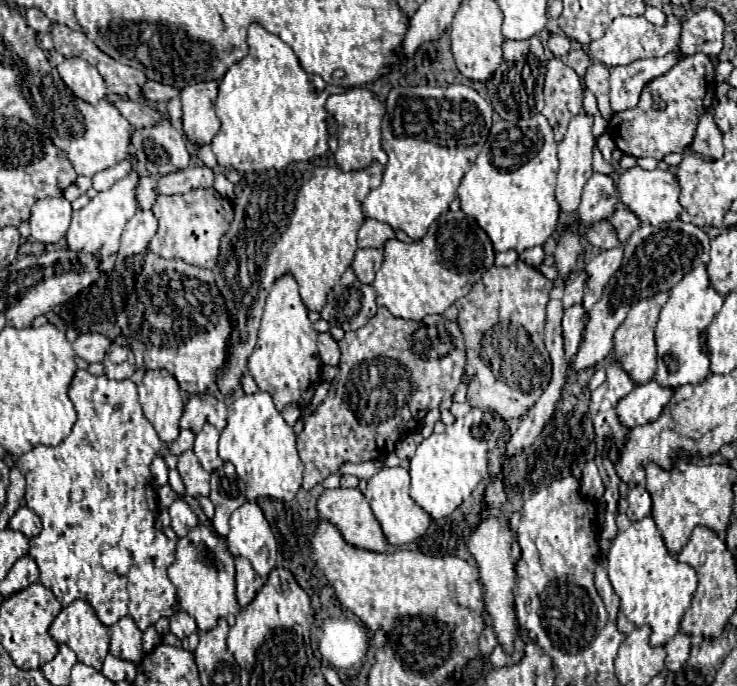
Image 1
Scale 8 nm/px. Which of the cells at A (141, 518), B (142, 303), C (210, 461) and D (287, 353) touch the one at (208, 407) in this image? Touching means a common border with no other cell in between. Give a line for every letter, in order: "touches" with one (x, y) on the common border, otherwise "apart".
A: apart
B: touches (198, 393)
C: touches (211, 425)
D: apart

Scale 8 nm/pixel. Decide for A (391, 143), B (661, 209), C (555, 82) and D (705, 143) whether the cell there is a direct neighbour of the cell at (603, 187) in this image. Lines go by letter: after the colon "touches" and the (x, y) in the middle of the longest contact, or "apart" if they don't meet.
A: apart
B: touches (617, 189)
C: apart
D: apart

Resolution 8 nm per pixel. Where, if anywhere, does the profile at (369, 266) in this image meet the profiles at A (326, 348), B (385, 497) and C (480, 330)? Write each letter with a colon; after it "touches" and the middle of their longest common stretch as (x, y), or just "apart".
A: apart
B: apart
C: apart

